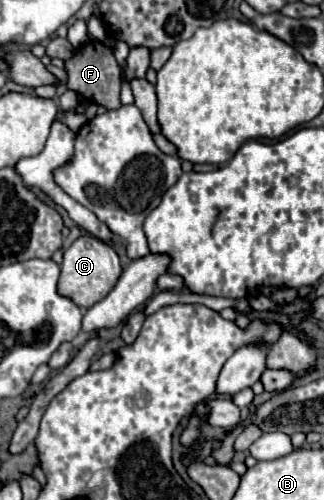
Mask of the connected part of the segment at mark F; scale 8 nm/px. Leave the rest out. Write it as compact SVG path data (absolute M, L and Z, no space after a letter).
M89 41L83 45L83 49L77 49L75 55L65 61L65 71L67 71L67 89L75 91L89 103L97 103L107 109L121 107L119 101L121 69L113 57L113 49L109 49L101 41Z

